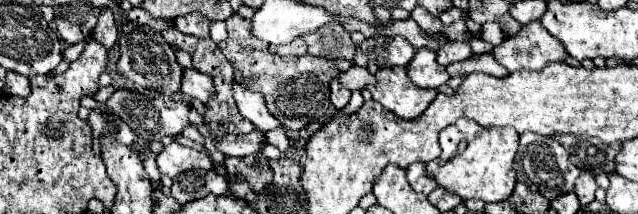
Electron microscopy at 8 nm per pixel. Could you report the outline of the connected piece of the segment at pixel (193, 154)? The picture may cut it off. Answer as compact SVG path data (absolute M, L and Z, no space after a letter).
M180 143L166 145L158 153L156 163L158 163L160 173L164 173L168 177L176 177L178 173L194 169L194 167L200 167L200 169L206 169L206 171L212 169L212 161L210 161L210 157L206 153L188 149L184 145L180 145Z

